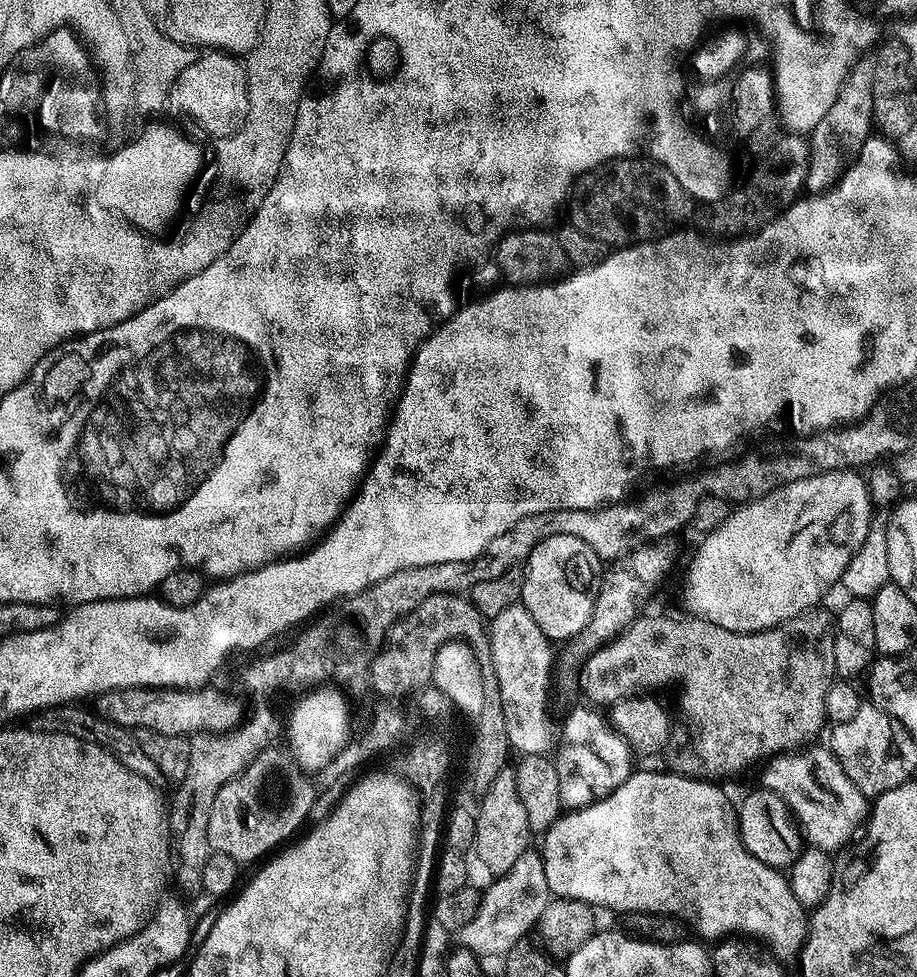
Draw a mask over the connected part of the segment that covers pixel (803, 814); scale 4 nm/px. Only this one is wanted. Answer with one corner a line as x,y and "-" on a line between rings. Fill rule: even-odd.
808,746
803,750
793,751
791,754
785,754
783,756
775,756
767,763
765,768
768,768
764,772
764,780
762,780
763,787
767,788
769,792
777,792
781,798
787,802
788,809
792,811
792,815
802,833
803,839
807,841
813,848
820,848
824,852
829,854
836,854
839,848
847,849
849,845
853,843
854,837
861,831
862,825
865,823
866,817
870,812
870,800
869,797
862,795
858,790
858,786
854,786
854,782
850,782
850,778
842,770
842,766
837,762
836,755
832,753
827,747
821,746

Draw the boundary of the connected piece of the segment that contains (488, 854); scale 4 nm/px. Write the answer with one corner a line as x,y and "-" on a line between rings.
505,766
490,782
490,786
479,797
480,804
476,808
476,843
474,853
478,859
484,863
484,868
492,872
493,877
505,876
522,858
522,854
529,851
530,833
526,822
526,810
522,807
522,802
518,798
518,788
516,786
516,775
511,767

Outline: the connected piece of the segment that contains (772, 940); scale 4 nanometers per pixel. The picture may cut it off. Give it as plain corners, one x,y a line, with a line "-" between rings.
636,770
626,778
626,782
622,782
622,786
618,786
606,798
595,800
593,804
585,808
565,811
548,827
548,831
542,836
542,840
544,840
542,855
549,893
562,900
581,900
600,910
603,908
620,908
621,913
657,912
663,916
675,916
687,927
689,924
698,935
705,936
705,938
700,937
705,941
720,942
725,938
753,936
754,939
761,940
773,952
769,953
777,961
795,961
801,953
805,938
808,936
806,909
798,902
798,898
794,898
794,890
790,890
788,877
781,869
766,866
766,862
758,862
758,858
754,858
754,854
750,854
750,850
746,850
746,846
740,837
737,809
734,804
728,801
727,794
720,788
723,787
719,783
702,780
694,776
683,774
675,776
672,772
640,772
640,770

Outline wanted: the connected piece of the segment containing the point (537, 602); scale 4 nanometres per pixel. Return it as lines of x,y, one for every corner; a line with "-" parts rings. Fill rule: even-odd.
554,534
554,538
546,538
534,546
527,560
523,561
524,581
522,582
522,594
519,603
538,622
538,630
546,634
553,642
566,642
576,636
586,626
586,622
592,613
594,599
594,585
598,580
597,561
594,559
590,546
582,542
582,538
574,538
570,534

